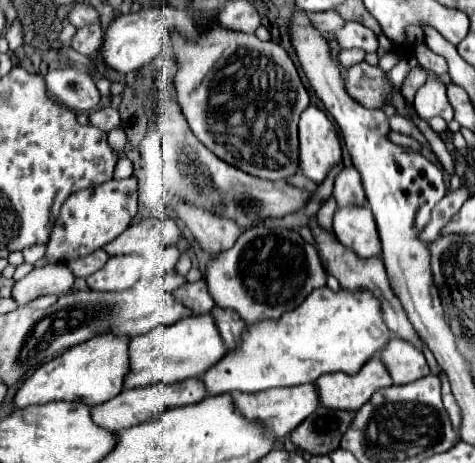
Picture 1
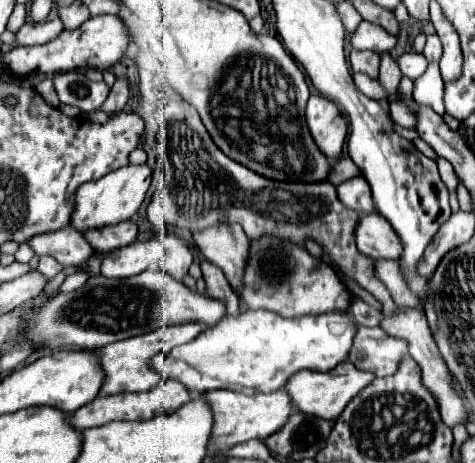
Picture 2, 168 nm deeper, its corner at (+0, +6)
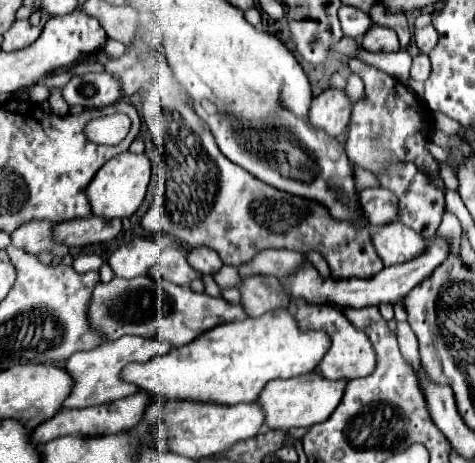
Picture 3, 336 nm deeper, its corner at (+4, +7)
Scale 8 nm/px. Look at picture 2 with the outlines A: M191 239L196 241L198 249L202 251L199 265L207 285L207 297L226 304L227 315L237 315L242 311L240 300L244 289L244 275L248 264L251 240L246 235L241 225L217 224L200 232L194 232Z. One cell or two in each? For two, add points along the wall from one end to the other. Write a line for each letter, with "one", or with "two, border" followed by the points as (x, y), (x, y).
A: two, border (202, 259), (209, 260), (221, 270), (227, 283), (239, 297)

